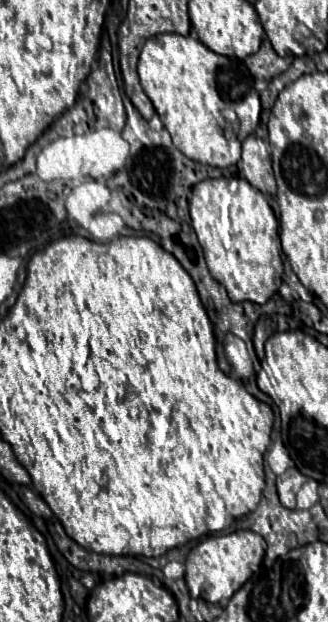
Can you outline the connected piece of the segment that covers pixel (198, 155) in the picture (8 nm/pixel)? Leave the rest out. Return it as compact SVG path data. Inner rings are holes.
M159 34L145 42L137 70L141 86L171 134L173 144L187 158L217 168L227 168L240 160L239 140L255 132L261 114L259 94L241 60L215 54L191 36ZM237 125L241 128L236 136L233 131Z

